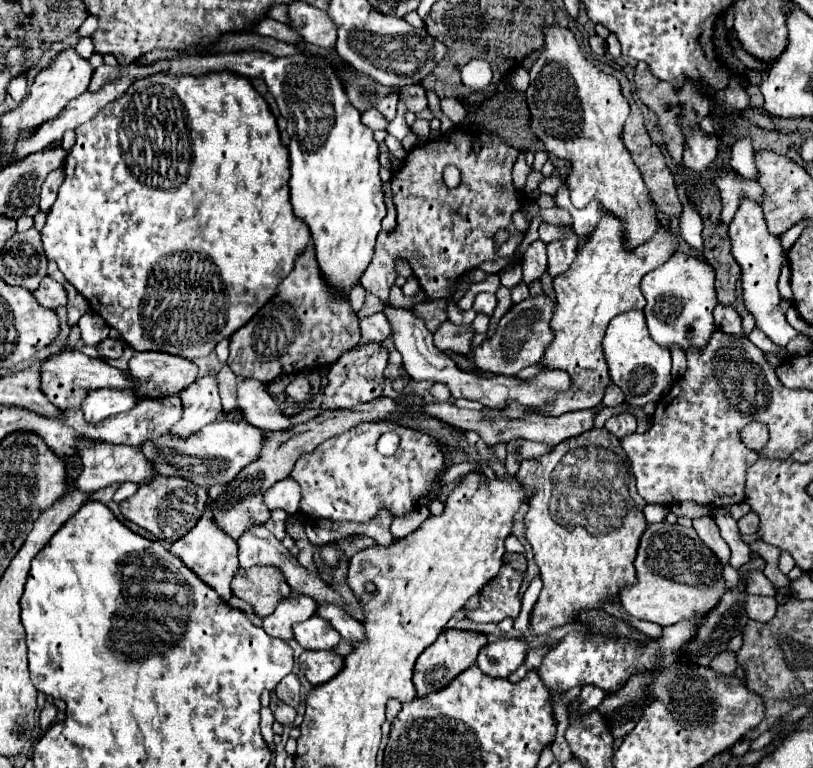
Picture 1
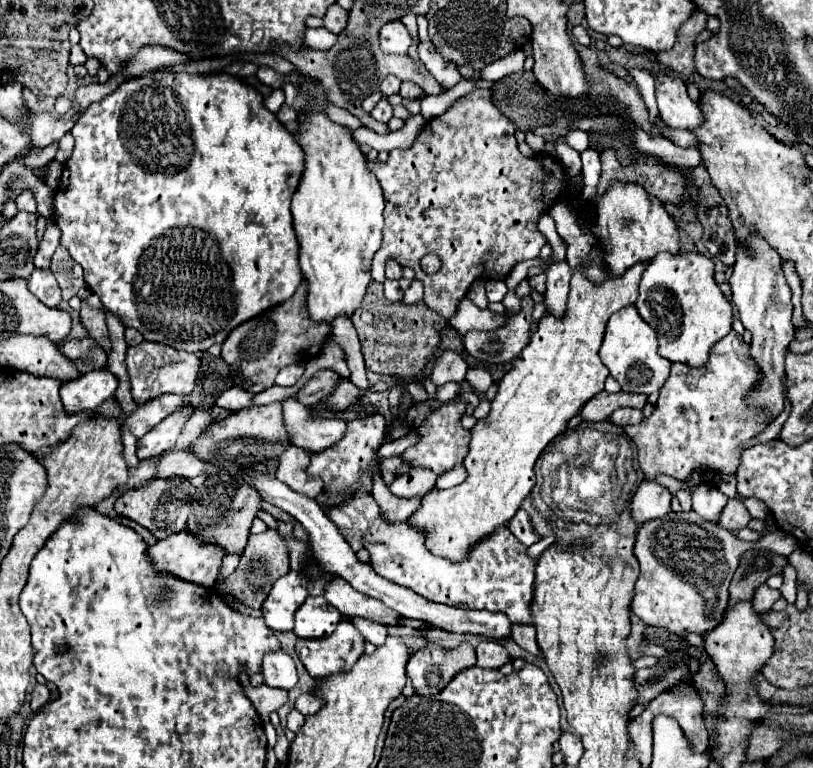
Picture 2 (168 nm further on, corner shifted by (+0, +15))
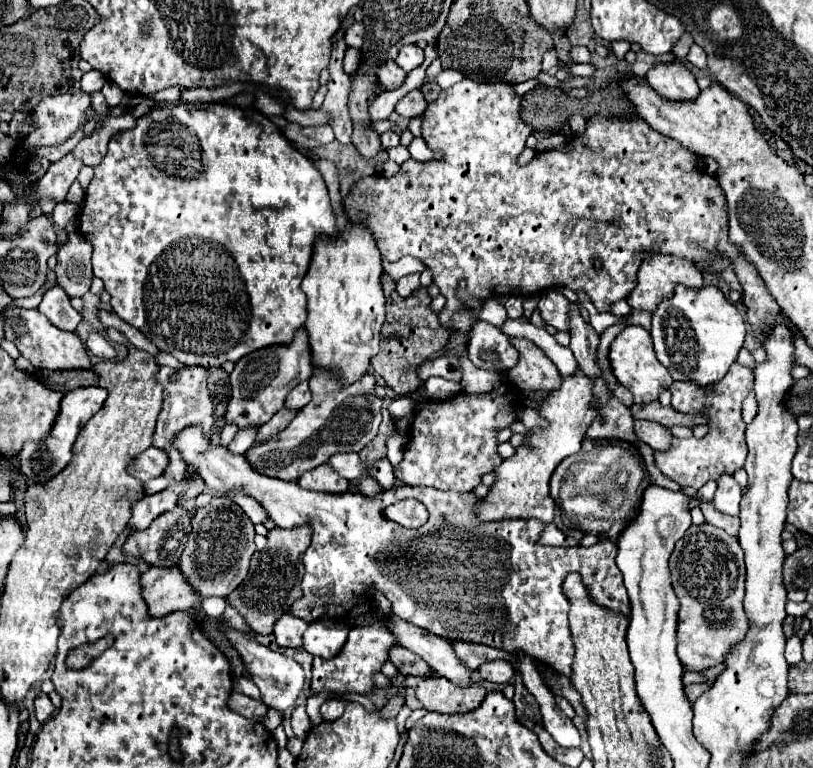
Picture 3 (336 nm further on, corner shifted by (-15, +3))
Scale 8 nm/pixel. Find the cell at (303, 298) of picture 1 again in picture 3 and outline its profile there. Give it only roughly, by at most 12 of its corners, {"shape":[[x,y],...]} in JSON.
{"shape":[[305,329],[235,363],[225,423],[261,427],[313,373]]}

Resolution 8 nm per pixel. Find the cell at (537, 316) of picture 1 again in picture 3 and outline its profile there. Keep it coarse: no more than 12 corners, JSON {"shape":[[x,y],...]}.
{"shape":[[477,321],[467,357],[481,369],[507,371],[519,353],[499,327]]}

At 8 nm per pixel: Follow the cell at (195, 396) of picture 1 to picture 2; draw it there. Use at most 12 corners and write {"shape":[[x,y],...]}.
{"shape":[[190,395],[184,409],[160,421],[138,439],[138,459],[174,447],[184,425],[196,413]]}

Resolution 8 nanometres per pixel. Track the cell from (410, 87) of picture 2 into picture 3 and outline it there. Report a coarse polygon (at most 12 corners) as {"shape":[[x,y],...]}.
{"shape":[[419,89],[407,93],[395,105],[401,117],[419,117],[427,101]]}

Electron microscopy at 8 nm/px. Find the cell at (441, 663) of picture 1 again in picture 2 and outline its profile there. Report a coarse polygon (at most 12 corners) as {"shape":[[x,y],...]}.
{"shape":[[464,641],[432,643],[410,657],[406,671],[418,695],[442,691],[476,665]]}

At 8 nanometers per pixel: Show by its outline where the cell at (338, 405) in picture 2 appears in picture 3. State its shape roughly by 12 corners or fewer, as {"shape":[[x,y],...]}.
{"shape":[[313,371],[311,401],[251,449],[259,473],[297,481],[375,439],[369,373],[341,387]]}

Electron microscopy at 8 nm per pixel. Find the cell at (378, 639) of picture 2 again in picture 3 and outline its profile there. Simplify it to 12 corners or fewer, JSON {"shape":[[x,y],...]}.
{"shape":[[393,647],[391,663],[403,675],[433,677],[433,669],[405,647]]}

